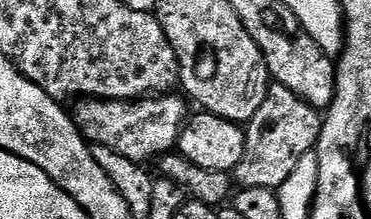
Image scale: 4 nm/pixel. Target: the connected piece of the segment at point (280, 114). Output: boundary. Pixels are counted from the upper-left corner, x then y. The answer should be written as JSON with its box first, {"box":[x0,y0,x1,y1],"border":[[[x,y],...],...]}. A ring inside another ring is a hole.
{"box":[235,83,323,191],"border":[[[273,83],[263,105],[259,105],[255,117],[251,117],[247,125],[243,161],[239,161],[235,172],[236,186],[276,191],[287,177],[291,177],[295,165],[299,165],[304,155],[316,148],[322,122],[323,115],[318,108],[291,93],[291,89]]]}

